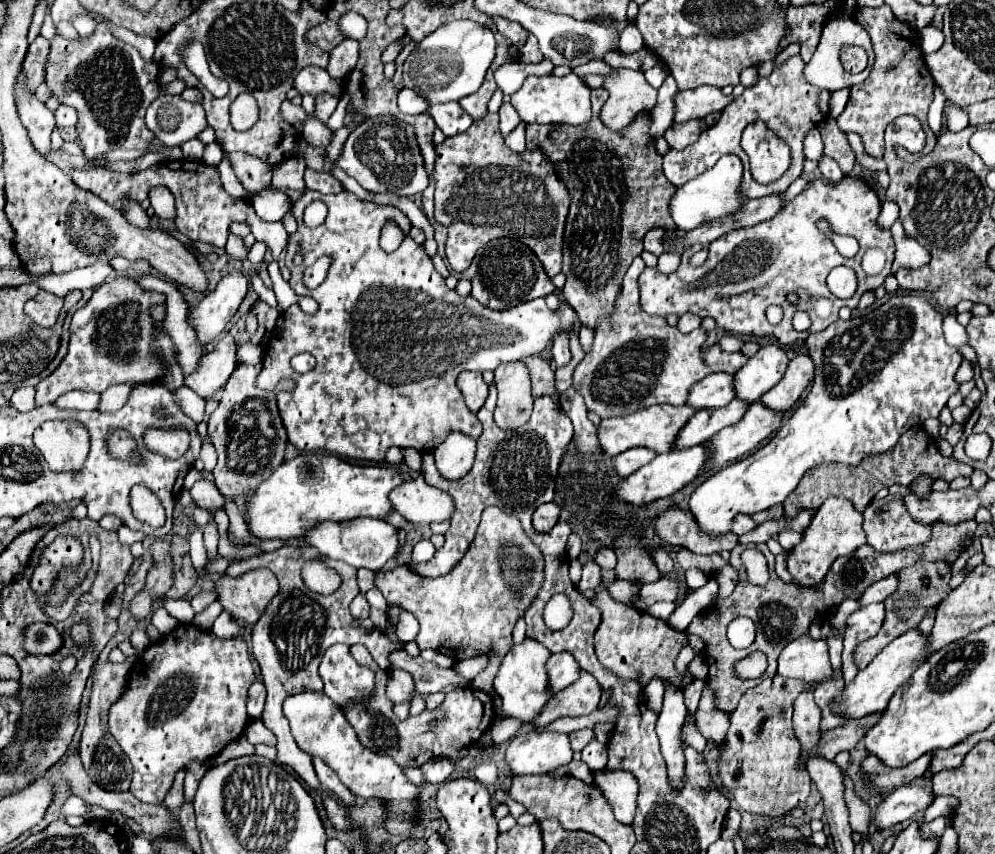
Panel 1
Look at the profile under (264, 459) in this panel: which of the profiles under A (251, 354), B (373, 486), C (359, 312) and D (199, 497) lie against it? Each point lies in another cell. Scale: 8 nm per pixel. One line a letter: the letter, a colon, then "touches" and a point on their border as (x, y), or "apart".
A: touches (249, 364)
B: touches (266, 479)
C: touches (275, 400)
D: touches (218, 489)

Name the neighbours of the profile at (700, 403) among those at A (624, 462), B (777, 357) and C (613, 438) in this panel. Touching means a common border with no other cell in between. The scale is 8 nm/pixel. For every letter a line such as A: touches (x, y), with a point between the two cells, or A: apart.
A: apart
B: touches (733, 387)
C: touches (690, 406)

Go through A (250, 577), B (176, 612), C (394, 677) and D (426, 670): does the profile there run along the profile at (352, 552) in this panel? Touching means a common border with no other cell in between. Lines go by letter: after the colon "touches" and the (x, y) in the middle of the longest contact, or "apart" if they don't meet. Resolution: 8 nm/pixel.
A: apart
B: apart
C: apart
D: apart

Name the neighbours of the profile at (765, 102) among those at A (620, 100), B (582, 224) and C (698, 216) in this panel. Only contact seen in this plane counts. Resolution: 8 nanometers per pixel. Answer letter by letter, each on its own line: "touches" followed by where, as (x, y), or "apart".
A: apart
B: touches (665, 174)
C: touches (714, 165)

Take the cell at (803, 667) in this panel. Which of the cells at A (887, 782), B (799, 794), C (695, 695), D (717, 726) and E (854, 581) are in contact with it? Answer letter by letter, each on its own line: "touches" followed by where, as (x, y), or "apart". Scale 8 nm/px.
A: apart
B: touches (797, 678)
C: apart
D: apart
E: touches (784, 647)

